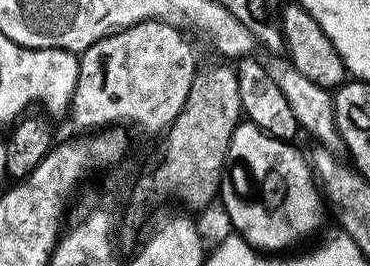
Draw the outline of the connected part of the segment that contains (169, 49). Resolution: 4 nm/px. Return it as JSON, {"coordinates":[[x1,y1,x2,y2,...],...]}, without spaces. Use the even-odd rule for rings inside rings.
{"coordinates":[[149,19,88,44,79,55,78,83,71,104,74,125,85,133,129,123,138,123,145,131,164,132,179,117,199,66,192,45,181,35,171,24]]}

